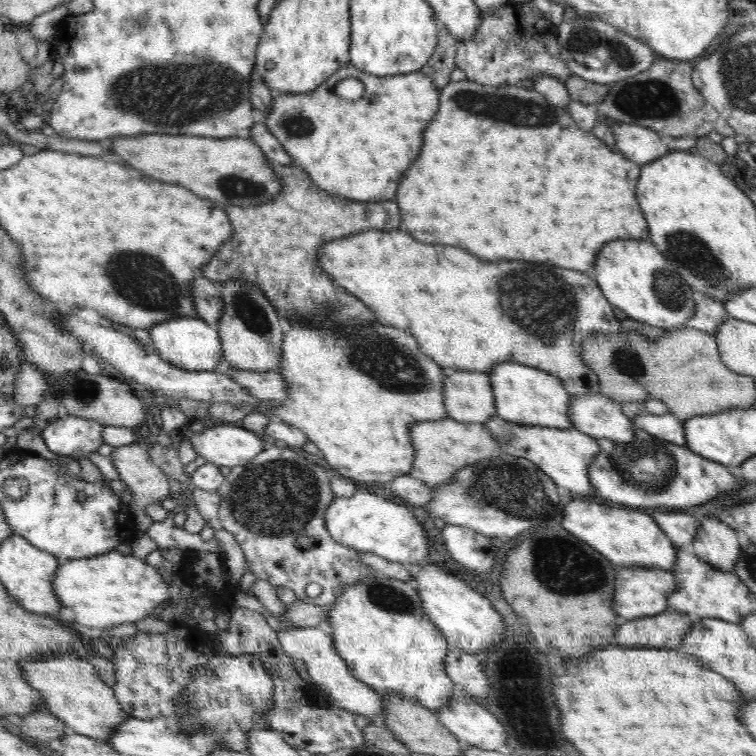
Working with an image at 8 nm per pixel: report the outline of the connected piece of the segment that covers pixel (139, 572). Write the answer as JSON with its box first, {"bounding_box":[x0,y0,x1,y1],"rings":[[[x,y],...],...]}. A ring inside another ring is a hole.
{"bounding_box":[52,550,177,629],"rings":[[[114,550],[60,565],[54,574],[52,587],[62,606],[73,610],[74,622],[80,628],[103,629],[126,622],[138,622],[152,615],[159,604],[177,602],[175,587],[166,583],[158,571],[158,568],[147,564],[145,560]]]}

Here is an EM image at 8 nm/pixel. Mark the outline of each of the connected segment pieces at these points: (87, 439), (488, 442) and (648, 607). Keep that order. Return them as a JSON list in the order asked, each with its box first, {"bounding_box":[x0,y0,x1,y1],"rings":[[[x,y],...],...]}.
[{"bounding_box":[42,415,104,462],"rings":[[[68,415],[50,422],[42,435],[48,448],[67,462],[71,458],[86,460],[90,454],[98,452],[104,444],[102,430],[104,425],[100,421]]]},{"bounding_box":[408,416,503,487],"rings":[[[448,416],[442,420],[426,420],[412,424],[409,439],[414,447],[414,462],[408,474],[431,487],[450,482],[454,478],[454,472],[458,472],[461,468],[486,458],[498,458],[503,454],[500,443],[492,439],[492,435],[484,425],[461,423]]]},{"bounding_box":[612,567,678,621],"rings":[[[648,567],[620,568],[616,572],[616,594],[612,600],[612,608],[623,621],[641,619],[646,616],[656,616],[669,610],[667,597],[678,588],[674,573],[665,569],[650,569]]]}]

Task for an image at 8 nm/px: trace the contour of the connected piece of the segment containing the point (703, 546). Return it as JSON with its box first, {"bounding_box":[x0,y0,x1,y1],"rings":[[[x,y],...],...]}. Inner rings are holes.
{"bounding_box":[692,516,742,572],"rings":[[[706,516],[700,519],[700,529],[697,531],[696,538],[692,540],[692,546],[694,547],[695,556],[698,556],[700,560],[705,561],[708,565],[724,572],[733,572],[742,554],[738,532],[729,528],[727,524],[714,516]]]}

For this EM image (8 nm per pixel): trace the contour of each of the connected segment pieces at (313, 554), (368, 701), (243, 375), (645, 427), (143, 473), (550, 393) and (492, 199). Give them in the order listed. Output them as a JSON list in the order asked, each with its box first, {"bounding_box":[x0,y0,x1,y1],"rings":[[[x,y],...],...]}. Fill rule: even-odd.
[{"bounding_box":[217,445,377,609],"rings":[[[275,445],[263,449],[249,463],[231,467],[230,473],[225,476],[224,484],[217,490],[220,495],[217,517],[224,530],[230,532],[238,542],[246,556],[249,571],[254,573],[255,578],[268,581],[275,587],[290,588],[300,602],[325,609],[334,605],[348,586],[371,578],[377,573],[360,561],[358,551],[334,541],[327,530],[325,514],[336,497],[330,487],[331,479],[328,472],[307,455],[300,455],[298,450],[293,448],[279,448]],[[299,536],[312,538],[313,546],[309,550],[296,548]],[[311,582],[322,587],[322,594],[318,598],[307,596],[306,585]]]},{"bounding_box":[276,625,384,723],"rings":[[[323,625],[310,628],[296,627],[291,630],[288,628],[288,630],[280,630],[276,633],[287,658],[302,660],[308,669],[311,682],[325,689],[336,706],[370,718],[373,723],[381,722],[381,717],[384,716],[381,694],[353,676],[346,661],[334,649],[332,634],[329,634]]]},{"bounding_box":[217,360,288,402],"rings":[[[222,360],[217,370],[223,370],[226,375],[230,375],[236,383],[246,389],[246,393],[255,396],[257,399],[273,400],[274,402],[284,402],[288,396],[286,379],[277,370],[268,372],[250,372],[249,370],[238,370],[229,366]]]},{"bounding_box":[630,414,687,448],"rings":[[[640,414],[630,419],[636,430],[648,432],[656,438],[687,448],[684,424],[672,414]]]},{"bounding_box":[111,444,174,533],"rings":[[[126,444],[126,446],[115,447],[115,451],[111,454],[111,460],[117,469],[119,479],[132,490],[131,501],[126,504],[125,509],[128,513],[128,520],[132,520],[132,524],[143,533],[147,533],[150,525],[154,522],[146,513],[146,506],[152,502],[163,501],[169,498],[170,491],[174,488],[171,480],[162,472],[162,469],[150,458],[146,444]]]},{"bounding_box":[487,362,573,428],"rings":[[[508,362],[496,364],[487,374],[492,383],[496,414],[502,420],[522,426],[573,428],[568,419],[571,394],[559,378],[525,364]]]},{"bounding_box":[396,79,649,272],"rings":[[[467,79],[461,82],[451,81],[450,85],[440,89],[440,110],[426,128],[424,148],[422,148],[420,158],[410,166],[406,176],[400,180],[400,186],[396,192],[396,202],[400,206],[402,217],[399,230],[410,233],[418,242],[458,246],[484,260],[536,260],[536,262],[548,260],[562,268],[574,268],[574,270],[582,268],[580,272],[590,270],[594,268],[594,260],[604,244],[612,240],[630,240],[630,238],[646,241],[649,236],[648,224],[636,200],[636,182],[640,176],[640,166],[626,160],[626,156],[622,156],[614,148],[610,148],[591,131],[581,130],[567,110],[548,103],[546,97],[533,88],[525,89],[519,86],[496,88]]]}]

